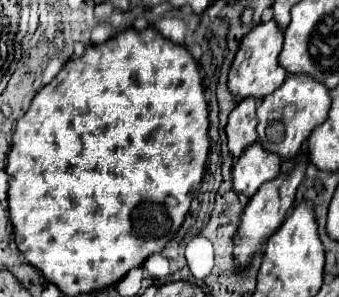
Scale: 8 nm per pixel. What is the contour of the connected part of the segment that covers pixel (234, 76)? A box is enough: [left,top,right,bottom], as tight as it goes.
[229,19,287,99]

